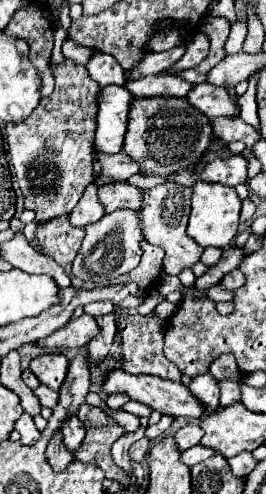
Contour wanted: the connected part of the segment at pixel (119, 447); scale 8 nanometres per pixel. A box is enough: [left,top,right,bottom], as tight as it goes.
[112,426,146,476]

